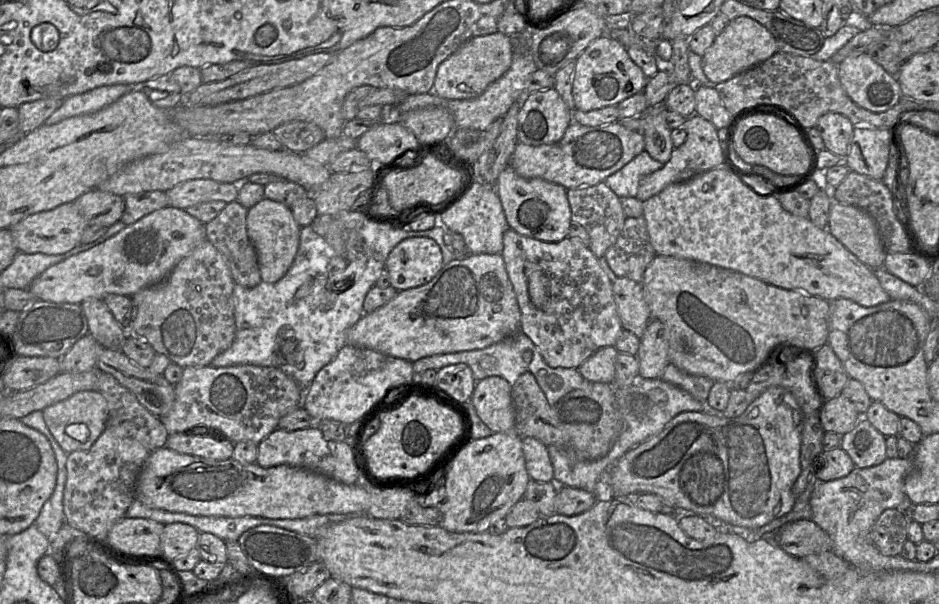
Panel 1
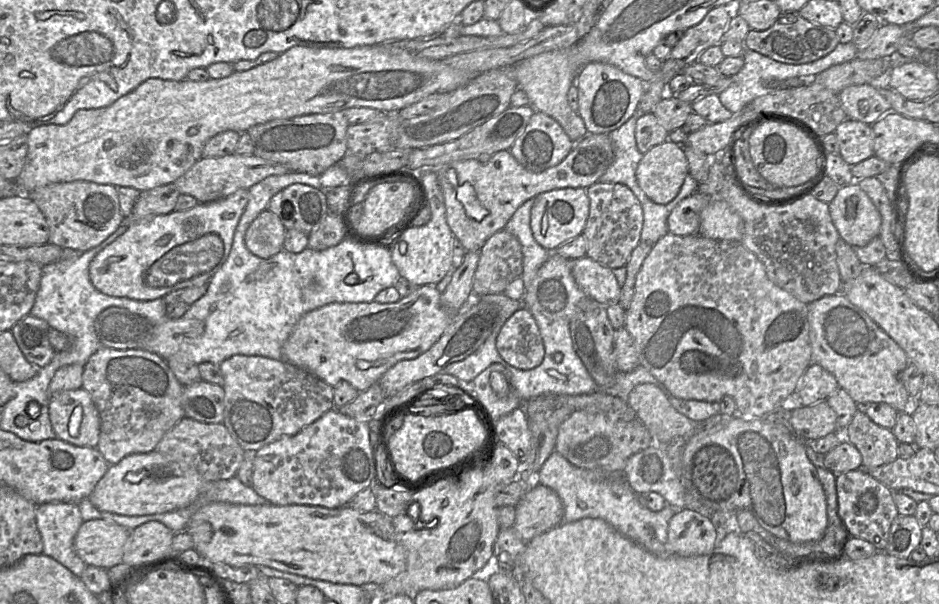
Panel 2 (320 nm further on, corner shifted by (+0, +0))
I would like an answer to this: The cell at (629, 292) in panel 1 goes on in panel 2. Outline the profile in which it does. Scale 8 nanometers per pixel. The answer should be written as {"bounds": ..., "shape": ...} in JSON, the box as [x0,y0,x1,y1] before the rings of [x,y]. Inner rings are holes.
{"bounds":[571,256,621,305],"shape":[[[584,256],[571,261],[571,270],[587,296],[605,305],[619,302],[621,286],[611,268]]]}

